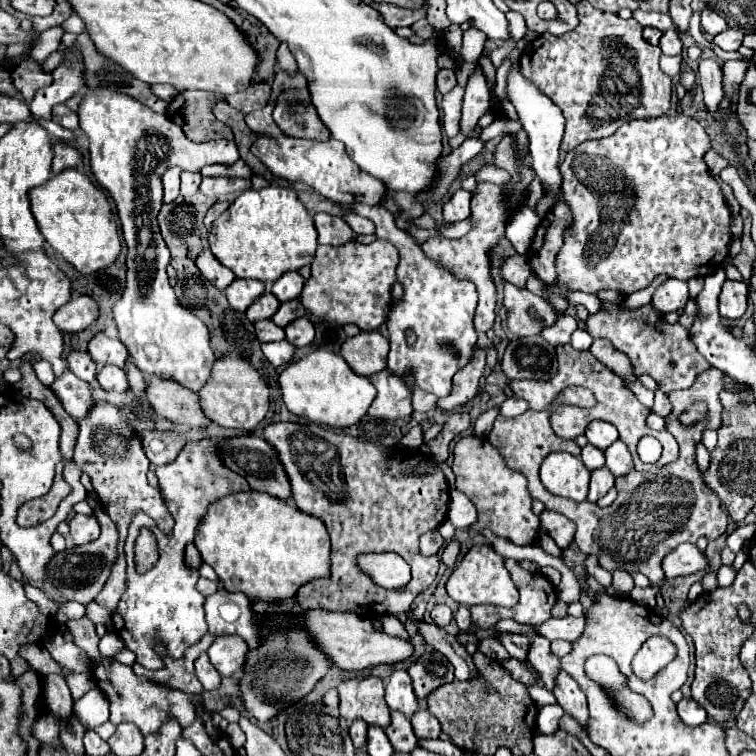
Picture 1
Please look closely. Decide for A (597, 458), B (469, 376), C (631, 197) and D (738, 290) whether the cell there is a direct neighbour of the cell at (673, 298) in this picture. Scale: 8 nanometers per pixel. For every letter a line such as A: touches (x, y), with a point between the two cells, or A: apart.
A: apart
B: apart
C: touches (678, 278)
D: apart

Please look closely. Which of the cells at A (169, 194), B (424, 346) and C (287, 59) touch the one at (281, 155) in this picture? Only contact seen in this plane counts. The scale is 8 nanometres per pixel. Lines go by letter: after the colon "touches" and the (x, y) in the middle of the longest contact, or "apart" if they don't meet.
A: apart
B: touches (367, 203)
C: touches (287, 72)

